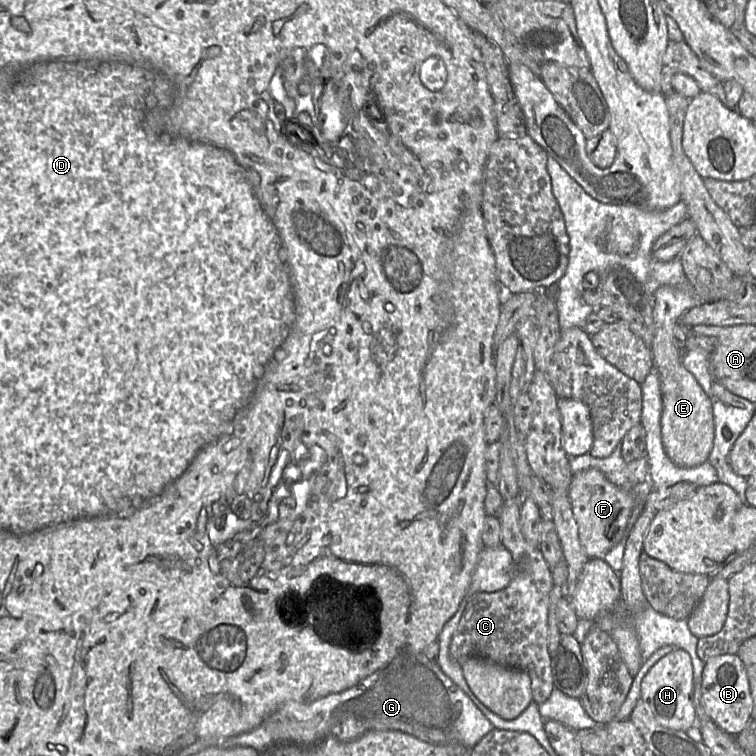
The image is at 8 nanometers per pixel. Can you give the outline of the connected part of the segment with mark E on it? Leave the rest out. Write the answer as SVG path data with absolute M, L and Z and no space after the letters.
M661 286L654 293L654 322L655 337L651 345L653 369L658 373L662 392L663 410L661 416L661 437L666 455L678 467L692 468L708 462L714 440L714 417L712 404L694 376L682 364L680 351L673 343L675 325L680 322L681 316L691 308L702 303L697 295L690 295L672 286Z

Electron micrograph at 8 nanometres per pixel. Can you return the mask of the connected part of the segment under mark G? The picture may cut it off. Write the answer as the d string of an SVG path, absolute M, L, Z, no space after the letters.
M405 652L342 692L327 695L311 703L288 701L282 704L253 730L222 740L221 747L251 747L262 753L265 747L275 740L291 741L305 747L314 746L327 738L351 742L368 731L395 730L430 744L461 744L473 748L493 729L493 724L470 697L441 670L437 662L431 662L423 652Z

